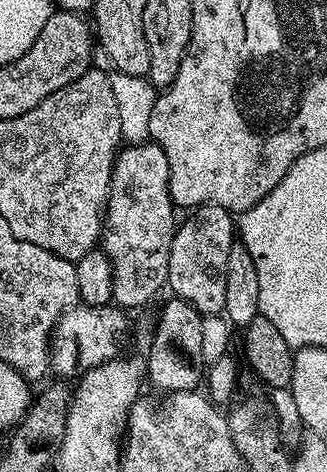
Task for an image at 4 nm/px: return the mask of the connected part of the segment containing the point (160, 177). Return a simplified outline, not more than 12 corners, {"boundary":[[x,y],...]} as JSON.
{"boundary":[[130,143],[114,161],[100,248],[113,304],[166,285],[176,228],[168,155]]}

